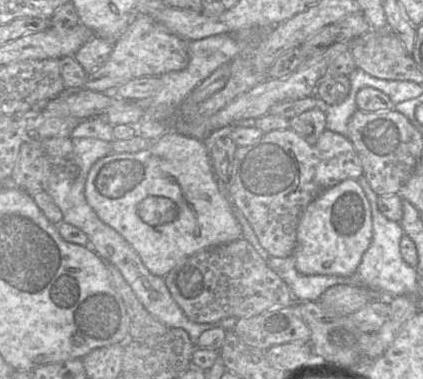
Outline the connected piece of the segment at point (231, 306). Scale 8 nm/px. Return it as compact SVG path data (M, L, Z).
M242 238L185 258L163 279L184 314L200 324L216 323L229 317L250 318L297 302L287 283L268 266L251 243Z

